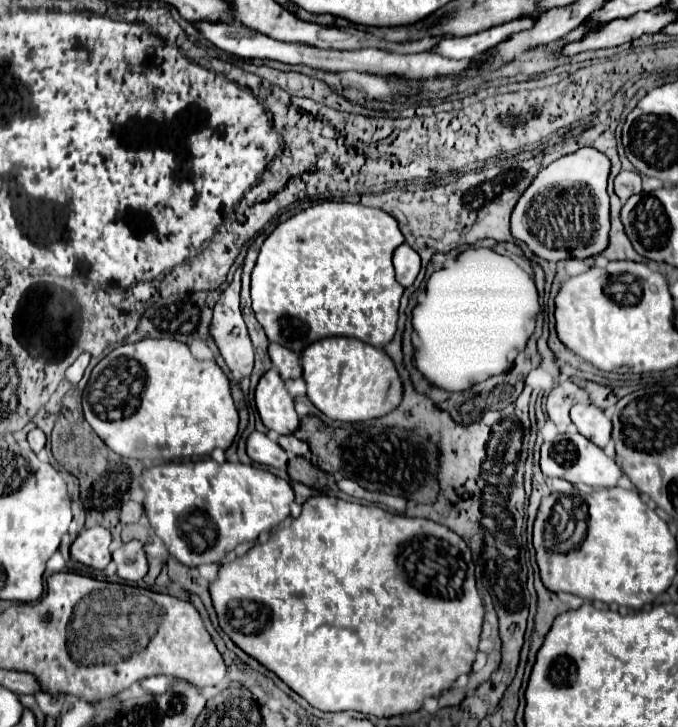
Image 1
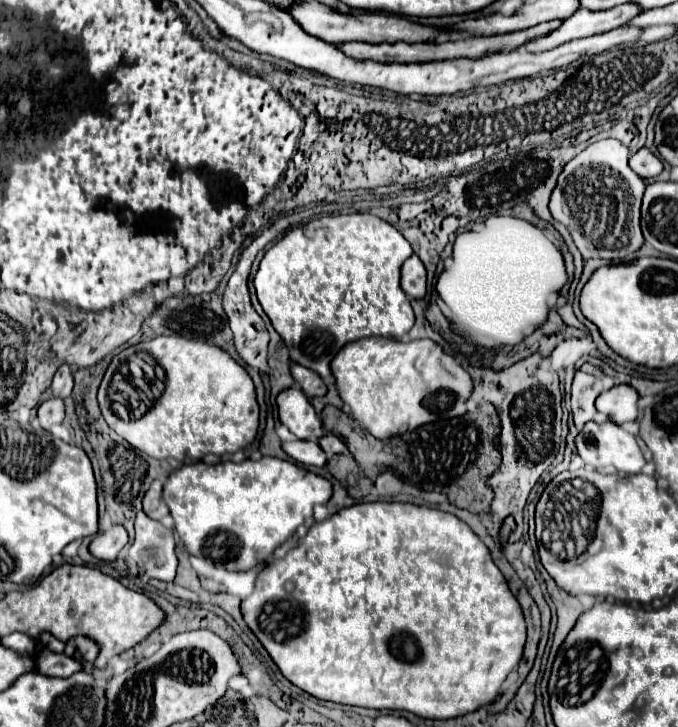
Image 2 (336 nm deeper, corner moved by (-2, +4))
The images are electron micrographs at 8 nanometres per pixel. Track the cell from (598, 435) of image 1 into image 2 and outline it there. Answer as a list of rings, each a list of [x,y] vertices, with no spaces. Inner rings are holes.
[[[617,385],[597,397],[597,411],[605,413],[613,423],[621,425],[625,421],[637,419],[637,401],[639,393],[631,385]]]

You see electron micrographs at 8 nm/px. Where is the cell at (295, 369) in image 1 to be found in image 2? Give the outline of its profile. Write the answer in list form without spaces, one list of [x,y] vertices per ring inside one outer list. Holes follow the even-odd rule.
[[[293,363],[291,365],[291,373],[293,373],[293,379],[297,381],[297,385],[301,387],[301,391],[305,395],[309,395],[309,397],[321,397],[321,395],[327,393],[327,387],[325,387],[323,379],[315,371]]]

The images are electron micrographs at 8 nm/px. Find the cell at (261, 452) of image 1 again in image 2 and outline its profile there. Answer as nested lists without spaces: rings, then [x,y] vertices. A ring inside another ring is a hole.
[[[289,441],[283,443],[283,449],[287,451],[289,457],[303,465],[315,465],[315,467],[325,467],[327,465],[327,453],[319,447],[315,441]]]

